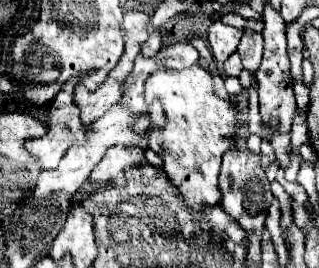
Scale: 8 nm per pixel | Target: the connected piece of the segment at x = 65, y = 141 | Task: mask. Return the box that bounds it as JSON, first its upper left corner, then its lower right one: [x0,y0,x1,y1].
[25,78,87,170]

